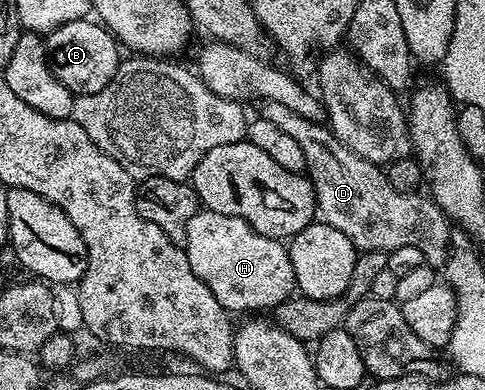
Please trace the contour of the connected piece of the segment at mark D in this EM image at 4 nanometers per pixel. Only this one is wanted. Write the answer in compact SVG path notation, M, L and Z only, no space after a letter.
M266 100L261 106L260 118L270 121L299 142L305 173L313 186L316 210L322 222L346 234L360 252L391 252L410 245L423 252L426 266L444 268L449 259L450 233L453 229L432 198L421 193L403 194L393 189L386 172L378 164L347 149L328 126L300 117L279 102Z

